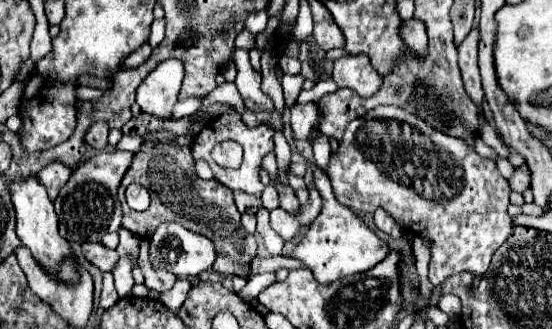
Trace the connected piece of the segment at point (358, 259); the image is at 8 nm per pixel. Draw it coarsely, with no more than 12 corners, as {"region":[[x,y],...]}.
{"region":[[312,164],[322,212],[292,252],[320,284],[388,256],[358,214]]}

